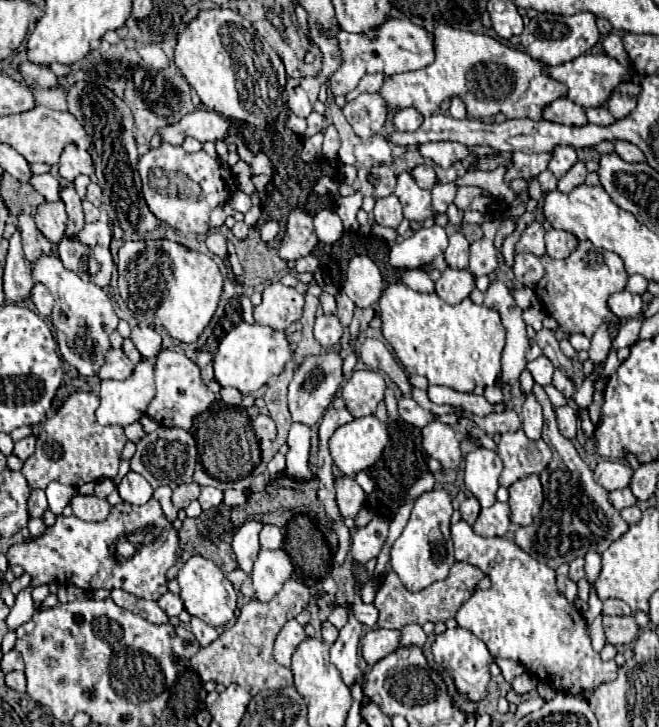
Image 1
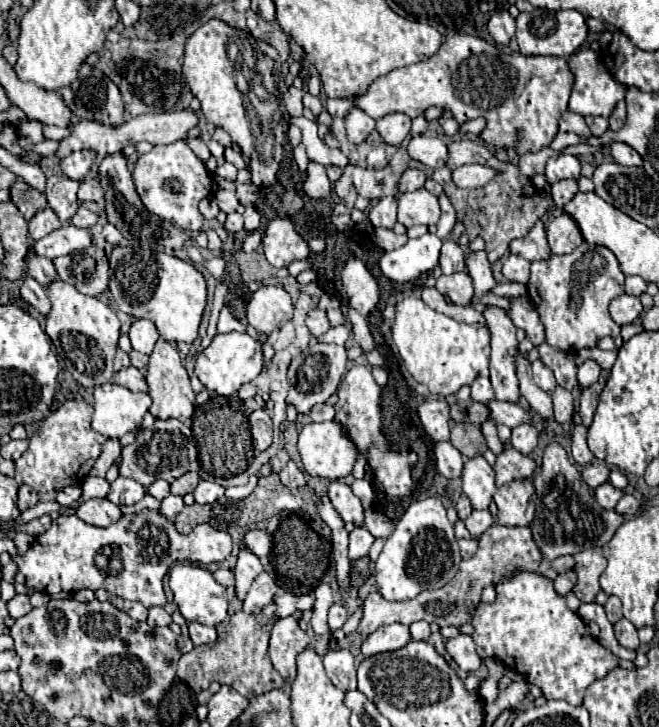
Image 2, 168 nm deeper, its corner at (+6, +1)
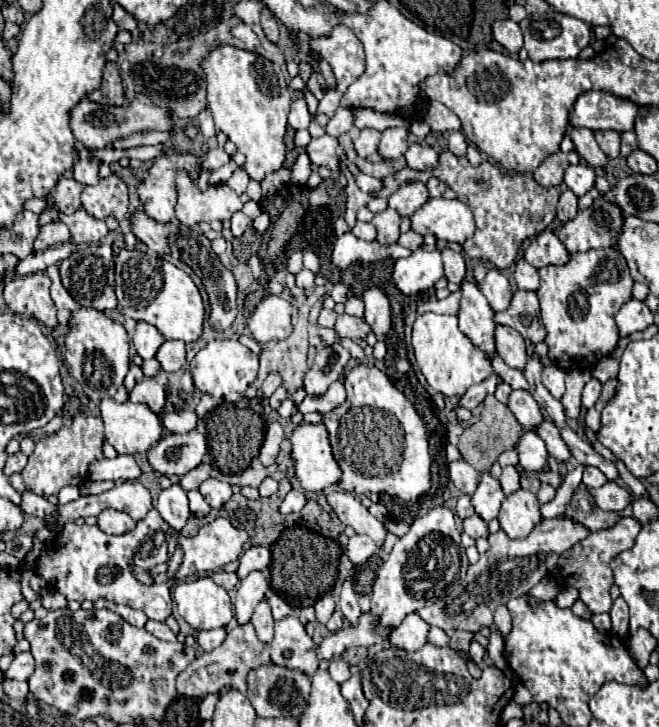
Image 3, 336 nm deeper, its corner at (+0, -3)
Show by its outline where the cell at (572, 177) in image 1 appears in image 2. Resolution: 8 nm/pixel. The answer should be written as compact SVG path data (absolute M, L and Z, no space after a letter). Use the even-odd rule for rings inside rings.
M565 179L565 181L559 181L551 187L551 197L553 197L553 203L563 209L565 203L569 203L569 199L573 199L573 195L577 193L577 181L573 179Z

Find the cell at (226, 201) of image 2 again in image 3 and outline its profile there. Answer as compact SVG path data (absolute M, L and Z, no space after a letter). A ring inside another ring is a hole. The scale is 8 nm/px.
M187 173L177 175L177 193L179 199L175 213L177 219L187 227L201 221L231 219L231 215L243 207L239 195L227 185L211 185L205 193L201 193L197 185L191 183Z

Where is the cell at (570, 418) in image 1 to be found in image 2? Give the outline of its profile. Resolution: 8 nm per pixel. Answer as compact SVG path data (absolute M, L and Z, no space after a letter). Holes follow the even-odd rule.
M557 387L553 393L553 415L557 423L569 423L573 417L573 395L565 387Z

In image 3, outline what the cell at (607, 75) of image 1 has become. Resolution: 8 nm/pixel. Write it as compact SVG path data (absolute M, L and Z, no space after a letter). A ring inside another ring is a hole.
M587 91L577 97L569 115L569 123L575 127L613 129L617 133L633 129L637 105L629 99L615 97L605 91Z

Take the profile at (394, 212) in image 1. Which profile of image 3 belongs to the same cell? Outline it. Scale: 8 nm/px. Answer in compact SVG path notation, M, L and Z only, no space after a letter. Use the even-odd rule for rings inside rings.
M385 209L385 211L377 213L371 223L377 229L377 241L381 245L397 243L397 239L399 239L399 223L401 223L401 215L397 211Z

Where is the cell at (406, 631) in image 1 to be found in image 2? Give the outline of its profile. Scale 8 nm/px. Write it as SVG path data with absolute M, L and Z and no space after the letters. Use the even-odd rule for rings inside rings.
M417 621L417 623L411 625L411 637L413 637L415 641L427 641L429 635L431 635L429 623L425 623L425 621Z

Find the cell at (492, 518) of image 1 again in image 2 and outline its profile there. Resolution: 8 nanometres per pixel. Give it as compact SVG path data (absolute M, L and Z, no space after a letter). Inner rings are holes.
M487 509L485 511L473 511L463 523L469 529L469 533L477 539L483 531L487 531L493 525L493 515Z

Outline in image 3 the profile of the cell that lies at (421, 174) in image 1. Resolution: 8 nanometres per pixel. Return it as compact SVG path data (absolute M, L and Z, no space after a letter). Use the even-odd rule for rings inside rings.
M413 181L413 183L401 185L401 187L389 197L389 207L395 209L401 217L409 217L411 211L419 209L427 199L429 199L429 191L427 191L425 183Z

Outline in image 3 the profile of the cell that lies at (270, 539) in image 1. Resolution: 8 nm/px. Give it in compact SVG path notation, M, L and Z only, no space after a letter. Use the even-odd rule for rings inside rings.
M253 545L241 555L241 565L237 569L239 579L245 579L251 571L265 571L271 565L271 551L263 545Z

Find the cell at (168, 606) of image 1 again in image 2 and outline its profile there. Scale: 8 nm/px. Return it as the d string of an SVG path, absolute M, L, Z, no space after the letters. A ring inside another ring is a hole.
M151 607L147 623L151 627L165 627L165 625L171 625L171 615L167 615L163 607Z

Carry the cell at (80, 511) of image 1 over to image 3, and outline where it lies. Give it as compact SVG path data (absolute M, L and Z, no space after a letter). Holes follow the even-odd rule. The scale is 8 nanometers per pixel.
M105 509L105 511L101 511L97 515L97 525L107 535L123 535L123 533L127 533L127 531L131 531L135 527L135 521L123 511Z

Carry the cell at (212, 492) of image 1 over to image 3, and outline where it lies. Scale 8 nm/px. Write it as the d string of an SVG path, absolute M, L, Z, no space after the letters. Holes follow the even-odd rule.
M207 479L207 481L203 481L201 487L199 487L199 491L201 491L201 495L205 497L205 501L207 501L211 507L215 507L215 509L223 507L223 505L229 501L229 497L233 495L231 487L229 487L227 483L223 483L223 481L217 481L217 479Z

